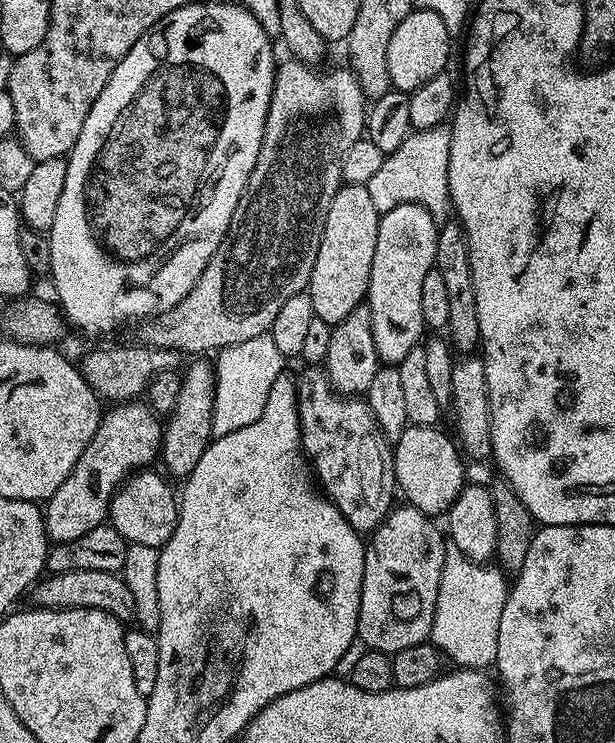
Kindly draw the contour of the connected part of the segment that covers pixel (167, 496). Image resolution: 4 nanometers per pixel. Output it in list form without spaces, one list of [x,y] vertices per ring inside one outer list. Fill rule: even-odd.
[[[141,470],[129,476],[127,481],[117,488],[108,508],[108,520],[129,544],[141,543],[142,546],[161,549],[170,538],[170,534],[174,534],[180,510],[177,493],[172,493],[171,486],[167,484],[169,481],[159,471],[152,471]]]

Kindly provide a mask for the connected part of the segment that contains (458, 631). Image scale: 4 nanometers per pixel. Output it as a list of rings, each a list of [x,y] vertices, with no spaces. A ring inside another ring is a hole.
[[[445,547],[430,640],[451,663],[452,660],[456,663],[453,665],[477,670],[488,670],[495,665],[498,622],[502,622],[502,606],[510,591],[509,581],[504,579],[505,573],[499,567],[467,560],[462,550]]]

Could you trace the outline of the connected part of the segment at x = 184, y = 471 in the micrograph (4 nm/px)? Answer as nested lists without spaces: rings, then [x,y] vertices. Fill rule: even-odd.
[[[196,358],[188,369],[183,369],[178,390],[178,402],[174,402],[174,410],[167,416],[162,428],[162,443],[159,459],[164,460],[163,471],[169,477],[187,478],[194,466],[198,466],[198,458],[207,450],[214,437],[214,394],[216,393],[216,374],[207,359]]]

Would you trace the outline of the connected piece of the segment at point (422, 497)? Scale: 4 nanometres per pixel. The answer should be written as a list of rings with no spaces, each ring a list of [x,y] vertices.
[[[408,424],[399,440],[395,441],[392,454],[392,465],[396,475],[397,489],[409,505],[422,510],[428,516],[436,518],[447,513],[448,507],[455,502],[458,494],[464,489],[465,457],[451,435],[431,424]]]

